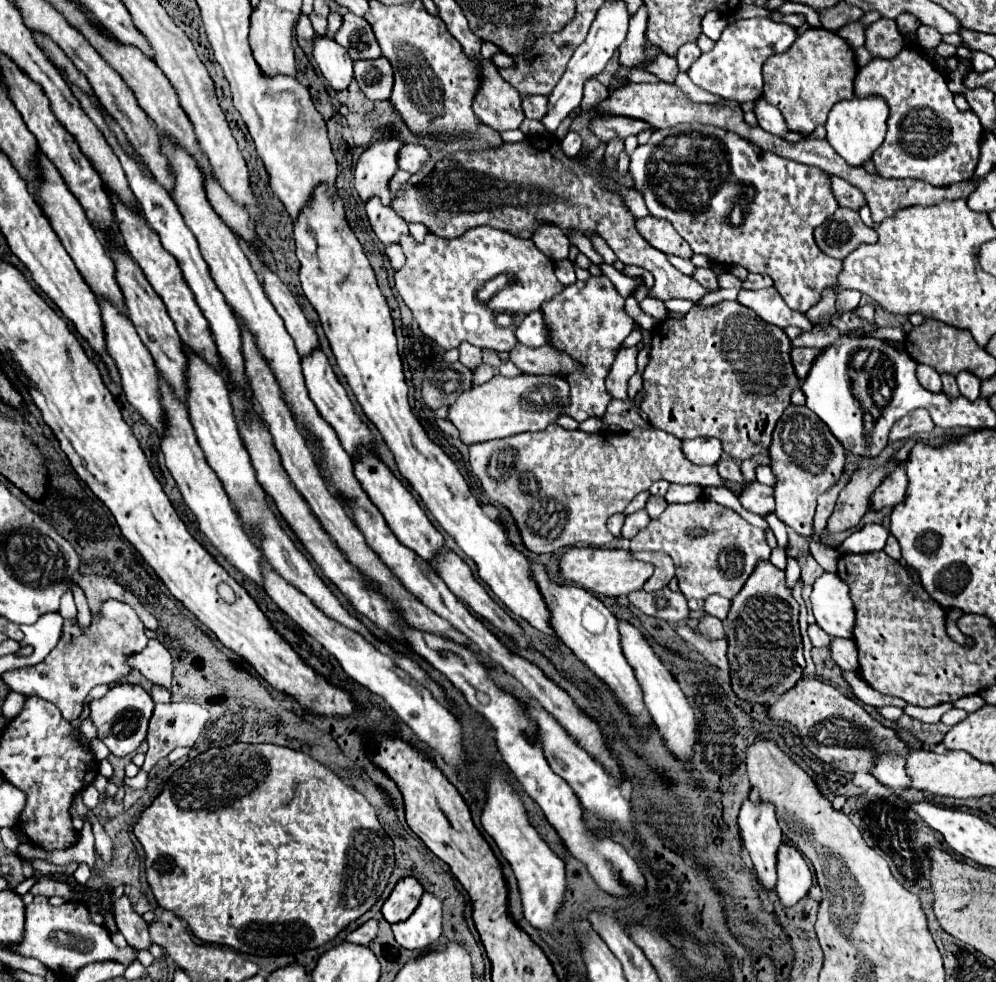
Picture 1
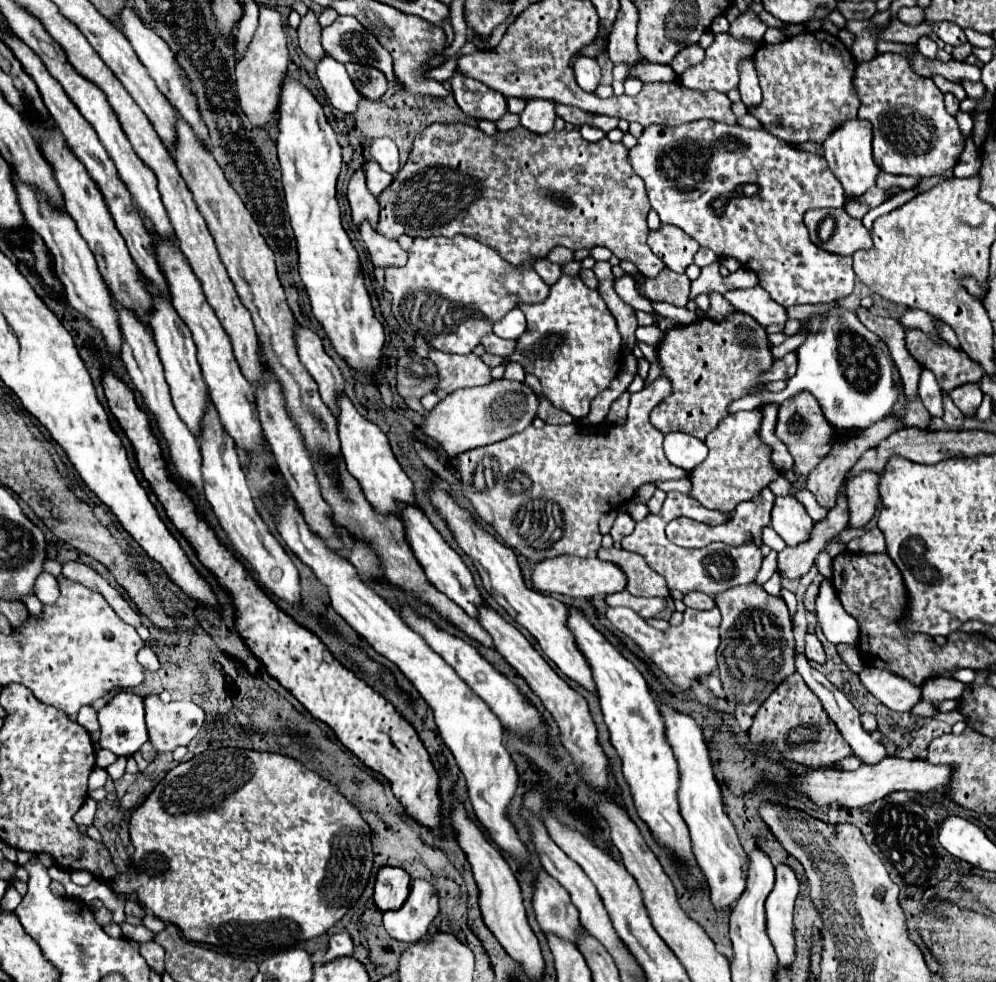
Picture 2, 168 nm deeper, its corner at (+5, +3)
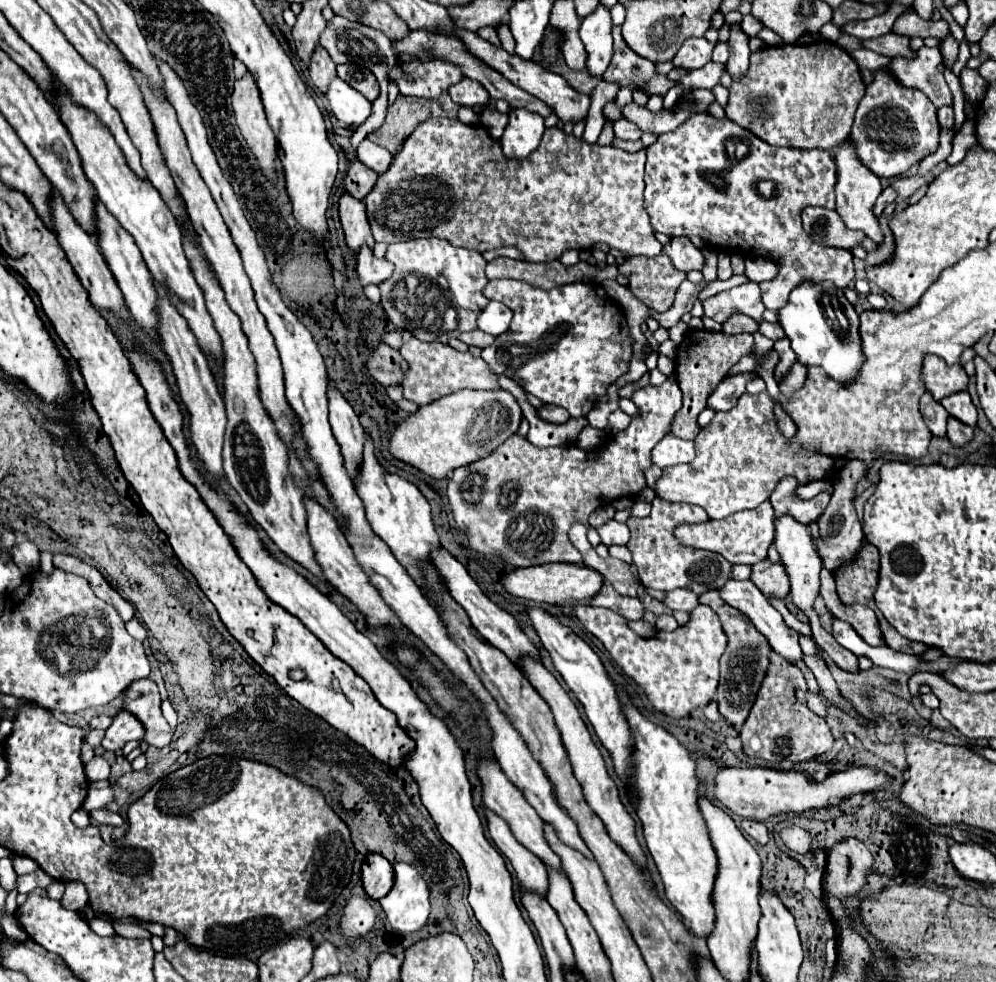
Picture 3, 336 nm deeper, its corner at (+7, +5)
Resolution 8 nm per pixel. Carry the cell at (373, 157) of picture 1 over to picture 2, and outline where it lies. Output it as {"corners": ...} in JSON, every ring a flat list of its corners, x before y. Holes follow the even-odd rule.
{"corners":[[359,169,351,177,349,187,347,187,347,199,349,199,349,205,351,205,353,223,359,227,363,221,369,221,373,225,373,229,375,229,377,221,379,221,379,203,365,187,363,169]]}

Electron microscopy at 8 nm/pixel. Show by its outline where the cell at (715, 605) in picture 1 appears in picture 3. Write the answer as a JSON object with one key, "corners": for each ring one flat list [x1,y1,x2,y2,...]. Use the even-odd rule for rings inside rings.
{"corners":[[675,589,675,591,667,593,667,597,665,597,663,603,667,603,673,611,679,609,679,611,691,613,693,607,699,605,699,597,693,591,689,591,689,589]]}

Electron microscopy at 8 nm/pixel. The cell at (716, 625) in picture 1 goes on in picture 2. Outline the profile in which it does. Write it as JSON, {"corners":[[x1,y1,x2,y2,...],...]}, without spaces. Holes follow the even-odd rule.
{"corners":[[609,607,605,611,605,617,611,621,611,625,635,641,635,645,665,673,665,677,677,685,683,693,689,693,693,681,699,681,701,677,711,675,717,669,717,647,719,647,719,609,711,611,695,611,685,609,683,623,677,627,669,627,665,631,657,631,651,625,647,625,645,619,641,619,633,609,629,607]]}

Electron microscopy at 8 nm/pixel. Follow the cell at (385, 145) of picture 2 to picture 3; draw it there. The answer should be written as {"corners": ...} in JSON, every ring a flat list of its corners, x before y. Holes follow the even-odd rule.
{"corners":[[363,139,361,145,357,147,357,159,377,173,385,173,389,169,389,165,393,163,393,155,385,147,381,147,369,139]]}

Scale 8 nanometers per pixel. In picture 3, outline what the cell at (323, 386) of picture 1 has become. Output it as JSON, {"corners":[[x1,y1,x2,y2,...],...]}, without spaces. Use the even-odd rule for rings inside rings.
{"corners":[[365,433,365,449,363,449,363,461,357,467,355,475,355,491,361,497,367,521,371,523,371,529,391,547,397,561,407,569,407,573,413,577,417,585,425,585,425,571,421,567,421,561,429,561,429,553,433,547,439,547,439,537,433,527,431,519,431,507,423,493,407,479,389,473,379,459,375,457,375,445,369,433]]}

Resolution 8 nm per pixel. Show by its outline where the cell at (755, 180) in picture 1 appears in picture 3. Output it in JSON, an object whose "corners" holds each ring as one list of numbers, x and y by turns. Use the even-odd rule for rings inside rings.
{"corners":[[693,115,693,119,687,119,671,133,659,135,657,141,647,147,645,211,649,213,651,227,657,233,665,233,669,237,699,237,709,247,719,251,757,255,773,261,777,267,777,277,759,283,759,287,763,291,761,297,765,307,777,311,785,307,785,303,789,303,789,293,803,281,831,281,839,289,843,289,855,279,851,251,813,243,801,227,801,211,807,205,835,209,833,183,835,167,831,151,775,147,765,143,757,135,749,135,747,129,731,123,729,119,715,119,713,115]]}

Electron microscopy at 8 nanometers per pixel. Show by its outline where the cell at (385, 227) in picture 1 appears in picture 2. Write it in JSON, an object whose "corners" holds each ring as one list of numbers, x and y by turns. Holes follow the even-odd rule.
{"corners":[[367,221,359,227,359,235,365,243,373,267,387,269,387,267,403,267,407,263,407,253,397,245,397,241,379,235]]}

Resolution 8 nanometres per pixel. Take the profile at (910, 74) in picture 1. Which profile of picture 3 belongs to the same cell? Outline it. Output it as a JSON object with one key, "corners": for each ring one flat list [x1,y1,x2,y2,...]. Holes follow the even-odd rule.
{"corners":[[887,67,873,71,873,81,865,89,865,97,855,113,851,139,857,145,857,155,865,167,879,177,899,177,907,173,939,147,941,125,937,107,919,89,903,87]]}

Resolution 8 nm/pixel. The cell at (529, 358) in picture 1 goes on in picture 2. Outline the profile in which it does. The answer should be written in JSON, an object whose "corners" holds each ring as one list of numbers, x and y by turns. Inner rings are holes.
{"corners":[[493,333,485,335,485,337,481,339,481,345,483,345,483,349,485,349,485,351,495,353,495,355,501,355,501,357,507,357,507,355,509,355,509,353,513,353,513,349,515,349,515,341,501,339,501,337,493,335]]}

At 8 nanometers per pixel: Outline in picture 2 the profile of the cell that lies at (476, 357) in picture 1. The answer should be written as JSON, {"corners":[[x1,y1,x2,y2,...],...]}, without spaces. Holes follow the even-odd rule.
{"corners":[[437,349,429,351,429,359,437,367,437,387,435,391,451,393,459,387,487,385,491,377,491,367,487,367,475,353,453,355]]}

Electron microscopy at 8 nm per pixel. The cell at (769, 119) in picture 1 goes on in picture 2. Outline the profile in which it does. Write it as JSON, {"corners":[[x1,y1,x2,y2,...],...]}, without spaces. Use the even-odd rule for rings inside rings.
{"corners":[[741,61,739,65,739,93,741,93,741,101,751,107,751,105,759,105,761,99,761,87,757,81,757,73,755,73,755,65,753,61]]}

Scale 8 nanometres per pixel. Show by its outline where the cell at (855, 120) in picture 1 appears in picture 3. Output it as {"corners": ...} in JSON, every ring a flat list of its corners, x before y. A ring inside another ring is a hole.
{"corners":[[845,139,841,145,837,145,837,151,833,155,835,165,837,165,837,183,835,183,835,193,837,193,837,213,841,215,841,219,845,221,845,225,849,229,861,229,871,241,879,243,883,239,877,217,873,215,873,203,877,199,877,195,883,191,881,187,881,179,871,171,865,169,865,165,859,161,857,157,857,149,855,143]]}

